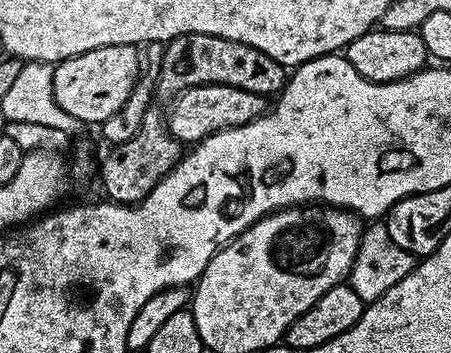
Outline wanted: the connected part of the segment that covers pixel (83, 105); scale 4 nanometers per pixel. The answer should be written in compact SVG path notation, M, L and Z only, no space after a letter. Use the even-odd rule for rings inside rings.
M105 45L77 57L62 59L54 64L53 73L53 97L57 97L57 105L61 105L65 113L77 117L81 125L103 124L125 105L129 93L133 93L133 85L141 74L139 55L141 59L140 48L135 45Z

